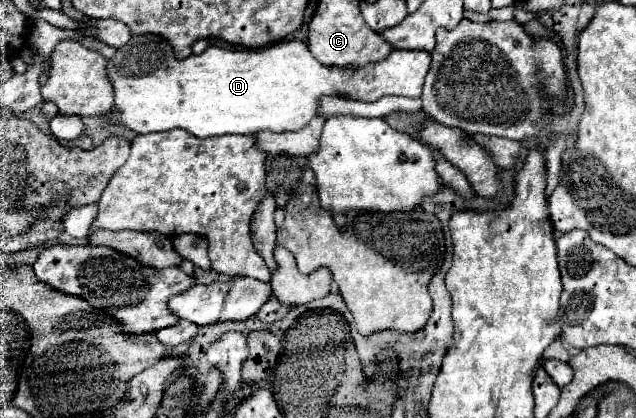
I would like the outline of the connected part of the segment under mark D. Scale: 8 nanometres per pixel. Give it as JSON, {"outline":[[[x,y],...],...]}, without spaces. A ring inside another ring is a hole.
{"outline":[[[143,34],[131,36],[131,40],[115,52],[111,60],[107,60],[107,76],[111,86],[115,88],[115,102],[111,112],[119,112],[119,122],[137,132],[163,132],[171,128],[183,128],[197,138],[225,136],[225,134],[255,134],[259,130],[269,132],[289,132],[301,130],[315,114],[317,102],[323,94],[349,94],[353,100],[375,102],[381,96],[407,96],[417,98],[423,90],[423,78],[429,70],[431,56],[419,50],[391,50],[383,62],[367,64],[357,72],[341,70],[335,66],[323,66],[309,52],[305,42],[299,40],[281,40],[265,48],[219,48],[209,46],[203,54],[193,54],[183,62],[175,58],[173,48],[161,36]]]}

